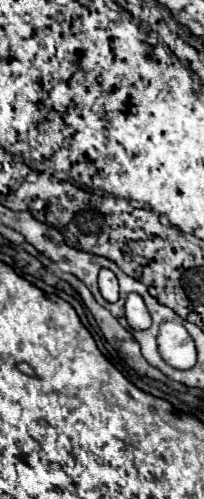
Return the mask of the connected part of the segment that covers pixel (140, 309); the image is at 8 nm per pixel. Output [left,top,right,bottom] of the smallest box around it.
[125,293,151,329]

